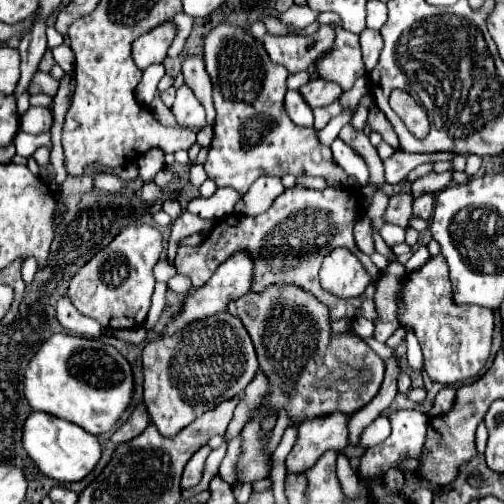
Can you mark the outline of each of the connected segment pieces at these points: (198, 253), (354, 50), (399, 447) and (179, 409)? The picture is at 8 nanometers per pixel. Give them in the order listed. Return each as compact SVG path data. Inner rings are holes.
M304 188L284 190L284 194L278 196L264 214L260 214L260 216L242 216L242 214L226 216L224 220L218 222L218 224L224 224L224 230L214 228L204 238L204 242L198 246L180 246L180 250L176 254L176 270L178 270L178 274L190 276L192 286L200 288L210 280L214 270L228 256L232 256L234 252L244 248L252 254L254 268L256 268L254 284L250 290L262 292L270 284L296 284L300 288L312 292L320 302L324 302L332 312L332 320L344 318L344 316L366 316L370 320L376 320L374 284L362 296L344 300L344 298L336 298L334 294L328 294L320 286L320 280L318 280L320 262L324 260L324 256L328 252L332 252L334 248L340 248L340 246L352 250L352 254L358 256L358 260L364 264L364 268L374 276L374 282L378 280L380 270L372 264L368 254L358 250L354 236L352 236L352 228L356 222L356 204L358 204L358 198L350 190L330 190L330 188L322 190L322 192L312 192L312 190L304 190Z
M340 24L332 28L336 30L336 42L318 56L316 70L320 78L338 84L342 90L350 90L354 82L366 74L358 34L344 30Z
M418 410L390 412L392 434L378 446L366 450L360 460L360 474L374 476L394 468L402 458L416 458L426 438L428 416Z
M226 310L214 314L212 318L192 322L172 336L160 336L146 342L142 350L142 364L144 364L144 404L148 408L152 424L160 430L162 436L178 434L194 418L206 412L206 408L218 406L220 402L226 402L228 398L234 398L236 394L244 392L244 388L252 382L252 378L258 372L256 352L246 328L236 316L232 316Z

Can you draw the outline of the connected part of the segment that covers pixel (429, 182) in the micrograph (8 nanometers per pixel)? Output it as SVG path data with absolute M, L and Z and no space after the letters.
M452 170L440 172L440 174L432 172L432 174L420 178L420 180L416 180L416 182L412 184L412 194L414 194L414 198L418 198L418 196L424 194L424 192L434 192L434 194L438 194L438 192L444 190L450 182L452 182Z

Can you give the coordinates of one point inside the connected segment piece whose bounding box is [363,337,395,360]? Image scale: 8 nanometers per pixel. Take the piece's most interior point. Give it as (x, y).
(385, 352)

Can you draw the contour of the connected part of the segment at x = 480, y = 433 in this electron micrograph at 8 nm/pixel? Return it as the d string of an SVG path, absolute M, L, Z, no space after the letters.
M481 422L476 430L476 449L480 454L484 454L488 440L488 432L484 422Z

